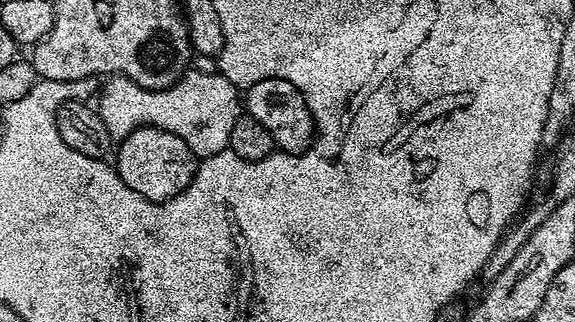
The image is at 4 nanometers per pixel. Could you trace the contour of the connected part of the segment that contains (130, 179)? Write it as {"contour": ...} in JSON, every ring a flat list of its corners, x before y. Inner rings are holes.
{"contour":[[143,126,130,132,130,136,119,139,114,150,114,165,120,179,134,188,138,196,146,196,151,202,168,202,190,184,196,174,198,159,190,148,186,148,186,140,178,140,174,132]]}

